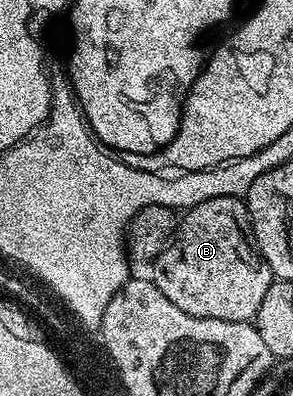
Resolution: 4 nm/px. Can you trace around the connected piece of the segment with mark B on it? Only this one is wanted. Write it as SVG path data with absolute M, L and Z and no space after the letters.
M217 196L215 200L202 200L202 204L189 206L183 211L176 227L176 235L161 254L151 263L150 280L170 300L190 316L213 318L227 322L252 322L258 312L258 304L266 297L266 288L274 281L274 275L256 249L256 237L252 234L252 222L248 219L248 204L244 198Z

